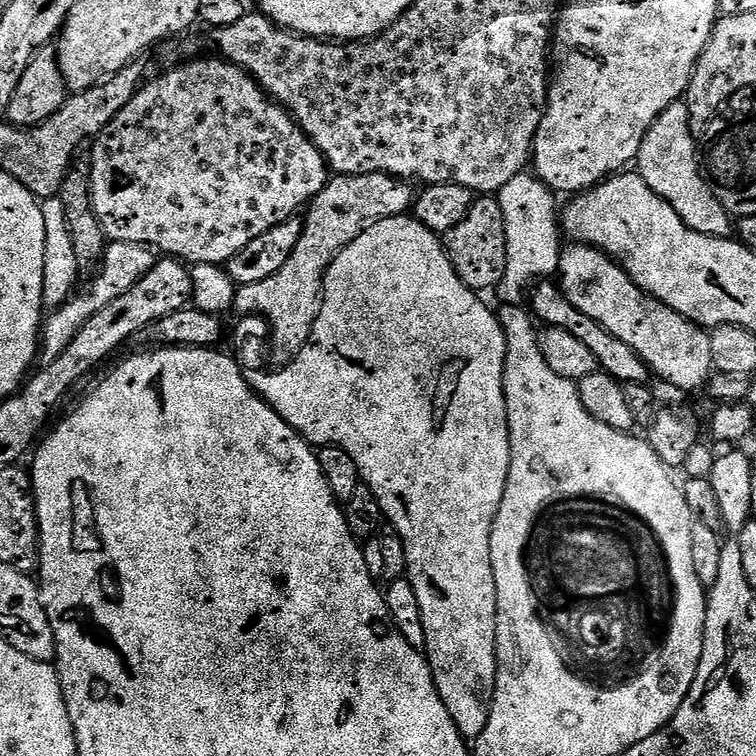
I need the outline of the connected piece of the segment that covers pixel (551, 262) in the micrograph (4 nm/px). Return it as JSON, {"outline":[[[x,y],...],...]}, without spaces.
{"outline":[[[527,171],[518,173],[498,194],[502,214],[506,222],[506,232],[508,238],[508,262],[506,264],[506,274],[502,278],[498,289],[498,295],[504,304],[523,305],[526,300],[526,293],[537,282],[545,278],[552,278],[560,271],[560,253],[562,251],[562,224],[558,219],[558,208],[556,212],[557,193],[553,192],[548,185],[541,182],[540,177],[535,174],[529,174]]]}

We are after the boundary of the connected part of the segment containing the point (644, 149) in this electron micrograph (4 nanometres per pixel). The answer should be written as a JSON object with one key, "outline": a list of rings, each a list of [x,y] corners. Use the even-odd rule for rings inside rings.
{"outline":[[[677,102],[653,122],[644,137],[638,157],[638,175],[682,218],[687,228],[707,236],[731,237],[734,220],[716,197],[713,185],[702,171],[702,160],[696,157],[696,140],[692,115],[687,103]],[[701,172],[701,173],[700,173]],[[705,180],[705,181],[704,181]],[[733,223],[733,224],[732,224]]]}

